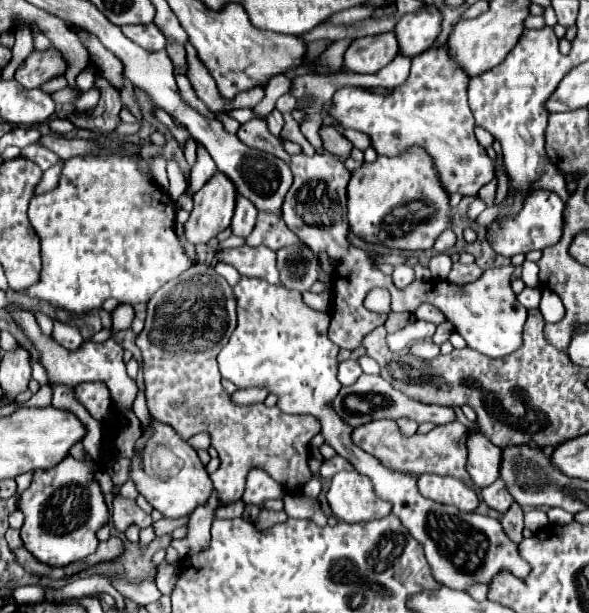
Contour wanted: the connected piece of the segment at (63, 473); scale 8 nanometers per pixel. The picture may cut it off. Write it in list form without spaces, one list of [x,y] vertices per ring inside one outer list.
[[[87,453],[83,459],[69,455],[65,461],[61,461],[61,465],[45,469],[45,473],[35,473],[29,489],[21,493],[19,509],[25,515],[21,539],[25,549],[41,563],[51,567],[65,567],[73,561],[85,559],[97,549],[97,531],[109,523],[109,509],[101,489],[85,487],[89,483],[99,485],[93,477],[95,467],[97,461],[93,461],[93,457]]]

